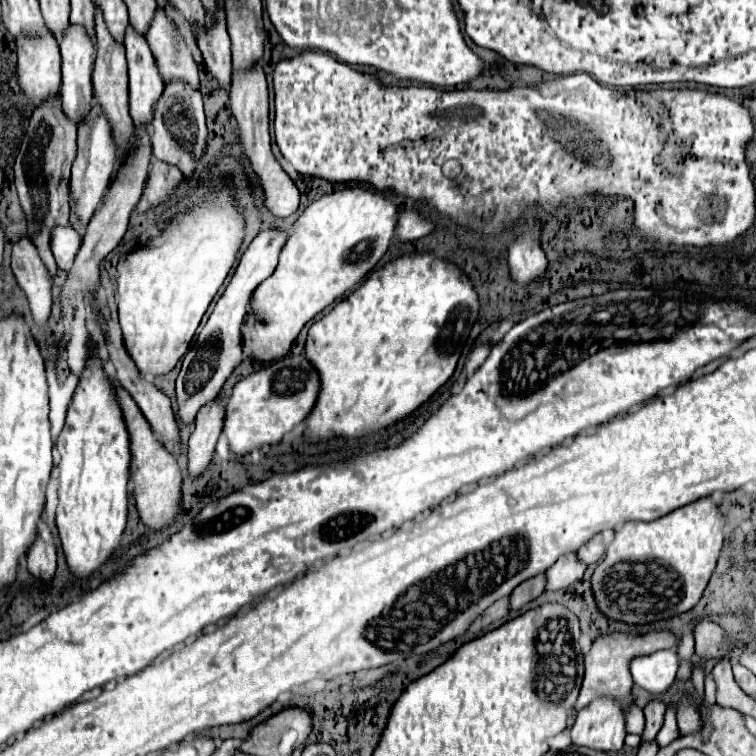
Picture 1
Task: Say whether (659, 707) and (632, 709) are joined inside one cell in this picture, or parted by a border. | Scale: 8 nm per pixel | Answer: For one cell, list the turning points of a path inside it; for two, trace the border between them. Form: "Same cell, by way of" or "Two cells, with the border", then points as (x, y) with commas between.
Two cells, with the border (640, 735), (642, 735), (645, 727), (645, 717), (643, 710)

